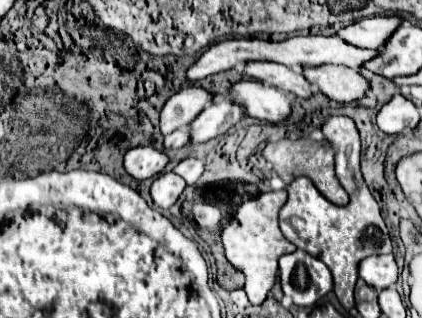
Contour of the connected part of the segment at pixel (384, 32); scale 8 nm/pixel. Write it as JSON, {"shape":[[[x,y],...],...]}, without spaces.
{"shape":[[[375,16],[361,18],[359,22],[339,30],[339,38],[359,48],[377,48],[381,50],[387,44],[387,38],[403,24],[401,16]]]}

